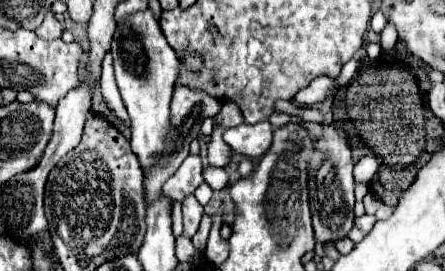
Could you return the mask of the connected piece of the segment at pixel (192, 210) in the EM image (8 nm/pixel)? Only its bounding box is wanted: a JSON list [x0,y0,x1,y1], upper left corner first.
[182,196,204,238]

